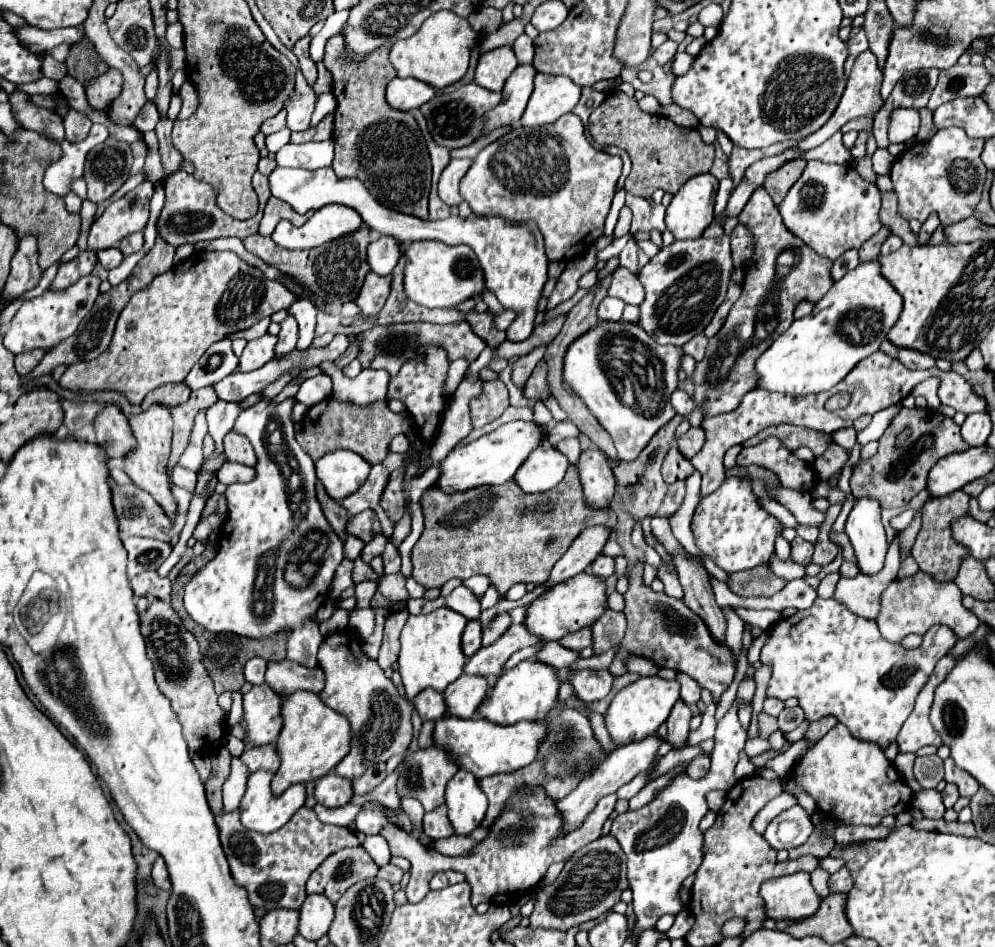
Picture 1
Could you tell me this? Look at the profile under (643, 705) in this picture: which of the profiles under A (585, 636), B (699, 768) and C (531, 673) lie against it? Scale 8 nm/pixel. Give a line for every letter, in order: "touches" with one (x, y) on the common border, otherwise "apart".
A: apart
B: apart
C: apart

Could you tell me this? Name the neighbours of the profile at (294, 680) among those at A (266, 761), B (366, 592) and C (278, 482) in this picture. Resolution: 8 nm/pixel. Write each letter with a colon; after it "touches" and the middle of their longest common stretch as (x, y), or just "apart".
A: apart
B: apart
C: touches (300, 663)

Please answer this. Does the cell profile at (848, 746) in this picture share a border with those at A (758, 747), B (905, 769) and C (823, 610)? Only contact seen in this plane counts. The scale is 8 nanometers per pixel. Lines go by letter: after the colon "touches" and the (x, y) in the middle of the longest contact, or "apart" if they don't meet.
A: apart
B: touches (897, 771)
C: touches (858, 739)

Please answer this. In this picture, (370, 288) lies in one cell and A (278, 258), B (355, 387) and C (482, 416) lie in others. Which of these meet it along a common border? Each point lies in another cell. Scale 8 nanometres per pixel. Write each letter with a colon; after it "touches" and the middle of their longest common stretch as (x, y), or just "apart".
A: touches (362, 285)
B: apart
C: apart

